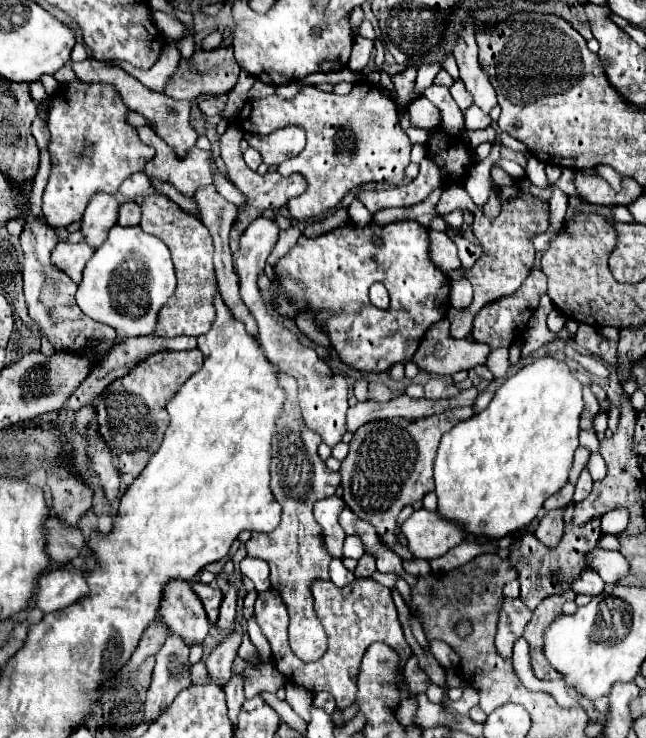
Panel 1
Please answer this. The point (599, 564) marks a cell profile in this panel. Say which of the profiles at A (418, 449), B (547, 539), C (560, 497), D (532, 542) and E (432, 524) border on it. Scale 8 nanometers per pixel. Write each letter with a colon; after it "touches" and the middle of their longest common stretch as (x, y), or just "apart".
A: apart
B: apart
C: apart
D: touches (585, 554)
E: apart

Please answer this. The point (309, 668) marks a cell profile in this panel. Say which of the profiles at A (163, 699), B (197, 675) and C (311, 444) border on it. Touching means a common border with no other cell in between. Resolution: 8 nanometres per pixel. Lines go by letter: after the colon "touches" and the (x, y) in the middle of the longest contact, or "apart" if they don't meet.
A: apart
B: apart
C: touches (314, 614)

